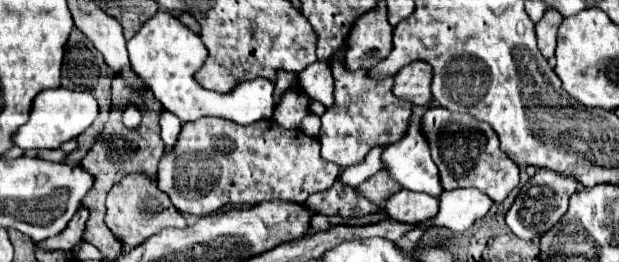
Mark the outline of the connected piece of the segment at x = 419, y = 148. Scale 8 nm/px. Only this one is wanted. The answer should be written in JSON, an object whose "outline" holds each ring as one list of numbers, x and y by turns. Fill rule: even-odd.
{"outline":[[418,117,410,121,410,125,400,141,384,147,380,159,382,159,382,165,388,171,390,179,396,181,400,187,410,189,410,191,424,191,434,197,440,197,440,193,444,191,442,183,438,181,438,167,434,165,434,161,430,157,430,147,426,145,426,137,422,133,422,123]]}

